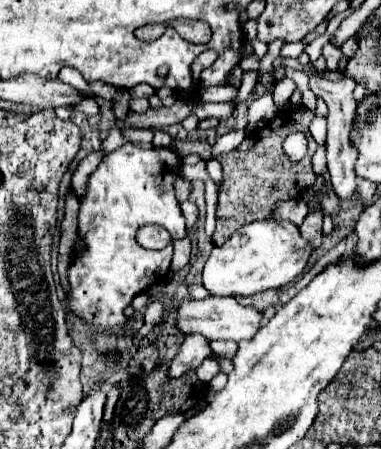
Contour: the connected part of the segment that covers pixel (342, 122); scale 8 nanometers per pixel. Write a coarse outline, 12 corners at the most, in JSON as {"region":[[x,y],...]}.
{"region":[[356,80],[310,88],[328,106],[326,158],[332,188],[348,200],[356,192],[356,148],[350,128],[356,116]]}

